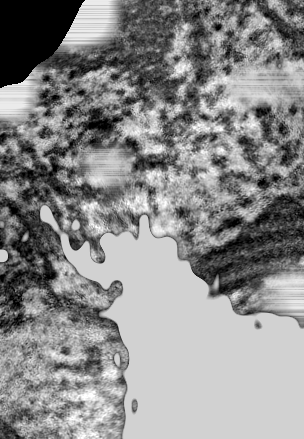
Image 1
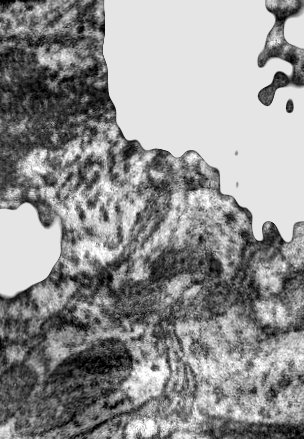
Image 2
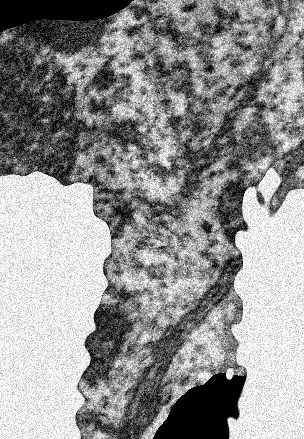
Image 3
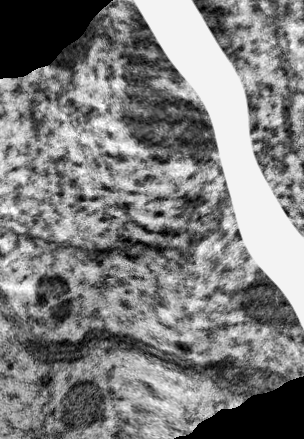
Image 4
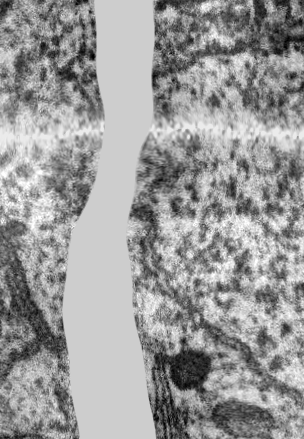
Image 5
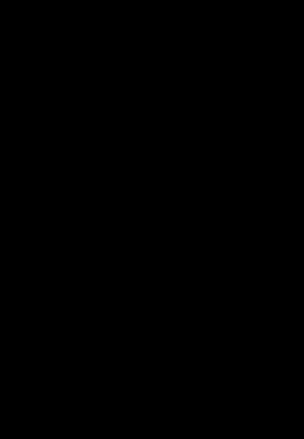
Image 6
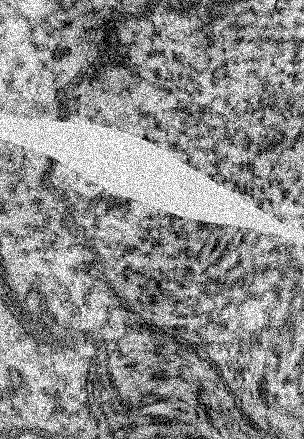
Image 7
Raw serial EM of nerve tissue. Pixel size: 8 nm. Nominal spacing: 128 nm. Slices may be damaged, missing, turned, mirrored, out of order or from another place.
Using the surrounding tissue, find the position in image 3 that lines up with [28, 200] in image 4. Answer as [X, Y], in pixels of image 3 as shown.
[204, 121]

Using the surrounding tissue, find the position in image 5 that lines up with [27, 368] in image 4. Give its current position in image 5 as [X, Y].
[44, 352]

